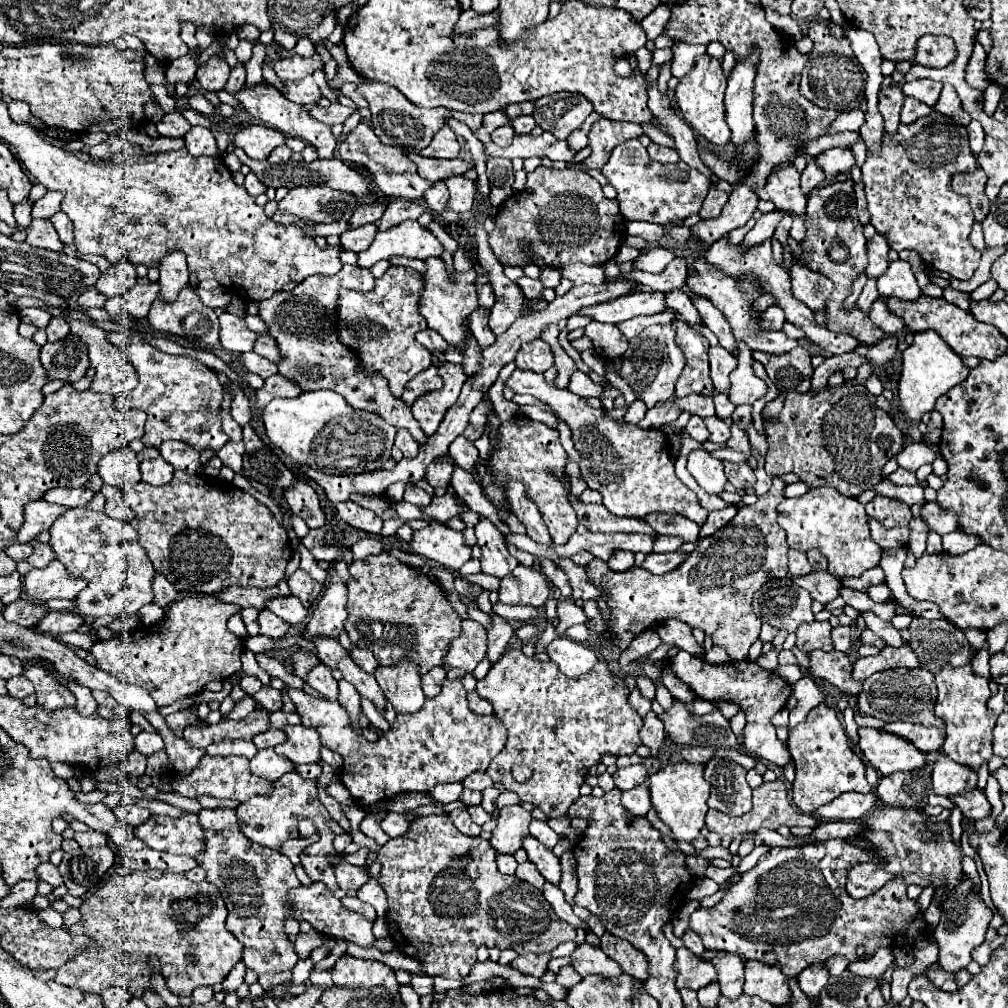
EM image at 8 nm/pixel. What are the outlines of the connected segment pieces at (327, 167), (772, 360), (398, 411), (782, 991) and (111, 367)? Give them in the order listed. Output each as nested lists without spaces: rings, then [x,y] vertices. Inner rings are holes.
[[[234,148],[234,154],[240,158],[242,164],[246,164],[258,178],[262,184],[266,186],[272,186],[272,188],[294,188],[294,186],[300,186],[300,184],[326,184],[330,188],[336,188],[336,190],[344,190],[344,192],[350,192],[354,194],[358,200],[366,198],[366,196],[372,196],[372,186],[370,186],[370,180],[360,172],[356,170],[354,166],[346,166],[346,162],[340,162],[338,158],[332,158],[332,160],[314,160],[310,164],[306,162],[286,162],[286,164],[278,164],[278,166],[272,166],[268,164],[266,160],[252,160],[246,156],[246,152],[242,148]]]
[[[804,348],[790,350],[788,354],[770,356],[764,352],[752,352],[754,360],[762,362],[768,378],[776,384],[776,388],[784,392],[808,392],[812,378],[810,354]]]
[[[344,264],[342,270],[334,276],[310,276],[290,292],[276,292],[272,298],[260,300],[258,316],[266,322],[268,334],[278,344],[280,362],[276,366],[280,376],[298,382],[304,392],[328,388],[344,394],[350,406],[378,414],[396,430],[406,428],[412,438],[424,446],[428,436],[414,420],[410,408],[388,390],[388,382],[384,382],[380,374],[364,374],[364,370],[360,370],[360,362],[356,362],[356,354],[352,354],[352,350],[348,350],[348,346],[336,338],[336,306],[340,290],[370,292],[374,284],[376,278],[370,270]]]
[[[746,962],[744,994],[758,996],[774,1006],[786,1006],[792,1000],[788,978],[782,974],[782,970],[762,962]]]
[[[44,306],[44,310],[52,316],[58,316],[58,318],[64,318],[66,322],[70,322],[70,328],[72,328],[72,334],[80,336],[80,340],[84,340],[88,344],[88,358],[90,358],[90,366],[96,370],[94,378],[92,378],[92,384],[90,384],[90,390],[92,392],[100,392],[100,394],[112,394],[112,396],[120,396],[120,394],[126,394],[130,392],[134,386],[136,386],[136,370],[130,362],[126,362],[126,358],[120,354],[120,350],[116,346],[112,346],[108,340],[106,340],[106,330],[98,328],[96,324],[92,322],[82,322],[82,320],[74,320],[68,316],[68,310],[60,310],[60,308],[50,308],[50,306]]]

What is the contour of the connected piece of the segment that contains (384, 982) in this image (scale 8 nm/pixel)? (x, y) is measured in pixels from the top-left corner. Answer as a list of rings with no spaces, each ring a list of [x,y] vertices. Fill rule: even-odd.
[[[350,954],[340,956],[336,966],[332,968],[332,980],[336,988],[350,990],[370,990],[376,986],[386,988],[390,994],[400,994],[400,984],[394,978],[392,970],[382,968],[382,962],[374,960],[358,960]]]

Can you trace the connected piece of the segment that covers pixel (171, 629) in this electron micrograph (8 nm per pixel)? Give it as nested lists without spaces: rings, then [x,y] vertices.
[[[198,594],[188,596],[174,602],[166,608],[166,614],[160,622],[146,626],[146,630],[136,630],[128,638],[110,638],[110,640],[98,640],[90,654],[98,660],[98,668],[116,676],[120,682],[136,684],[148,690],[148,694],[154,698],[156,706],[168,706],[176,700],[200,694],[204,686],[212,680],[228,680],[234,672],[240,670],[240,654],[244,652],[244,642],[226,630],[226,620],[236,614],[240,606],[236,604],[224,604],[218,602],[218,598],[212,595]]]

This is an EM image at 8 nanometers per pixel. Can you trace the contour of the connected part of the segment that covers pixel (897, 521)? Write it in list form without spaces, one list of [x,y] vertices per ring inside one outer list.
[[[876,496],[872,502],[868,502],[866,514],[868,514],[868,518],[878,520],[884,528],[908,526],[908,522],[912,520],[912,512],[910,512],[908,504],[904,504],[900,500],[884,498],[884,496]]]

